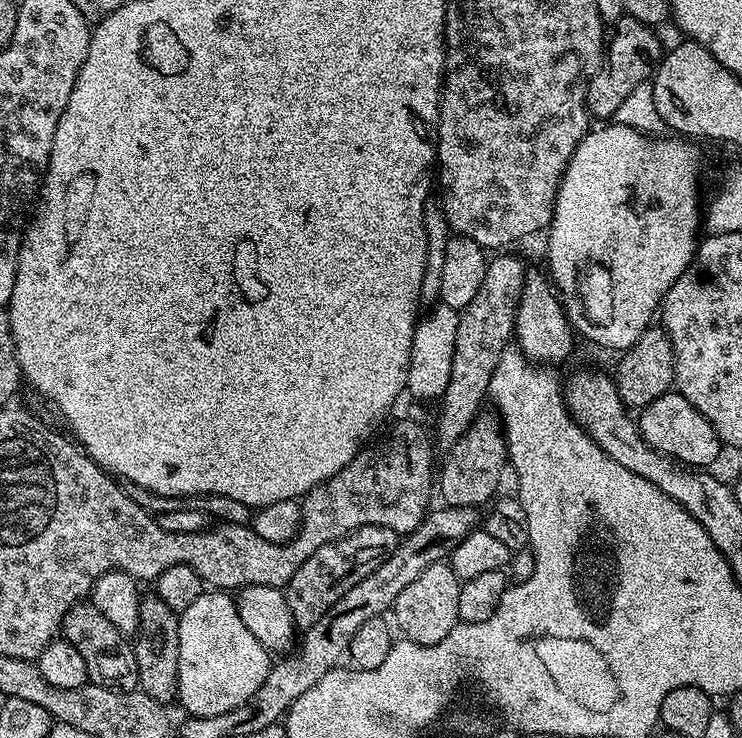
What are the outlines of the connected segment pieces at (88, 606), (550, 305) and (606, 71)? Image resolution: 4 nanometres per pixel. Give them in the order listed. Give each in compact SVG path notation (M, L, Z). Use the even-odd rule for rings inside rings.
M90 602L75 604L66 614L62 636L63 639L70 642L70 646L74 646L74 650L78 650L78 654L82 654L82 658L86 662L86 674L91 683L102 686L103 688L113 688L119 692L137 691L138 666L136 665L136 650L133 641L129 639L125 633L117 630L115 626L104 617L102 610L98 610Z
M529 271L524 277L524 287L516 303L514 344L527 360L540 366L553 366L552 364L566 359L571 354L574 330L564 313L561 297L546 279L545 273L540 272Z
M624 15L614 23L607 25L607 36L604 41L604 60L588 84L588 93L584 103L588 105L589 117L600 122L613 119L622 106L623 100L634 90L634 86L645 83L653 75L654 69L662 59L662 46L656 37L653 25L638 22L638 18Z

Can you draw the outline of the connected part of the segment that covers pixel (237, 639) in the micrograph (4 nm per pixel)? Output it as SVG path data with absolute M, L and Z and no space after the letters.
M205 590L201 596L194 598L186 610L179 613L178 626L178 704L185 708L188 716L217 716L226 714L242 702L249 700L266 682L266 674L270 667L268 649L246 630L242 618L238 615L235 599L224 590Z

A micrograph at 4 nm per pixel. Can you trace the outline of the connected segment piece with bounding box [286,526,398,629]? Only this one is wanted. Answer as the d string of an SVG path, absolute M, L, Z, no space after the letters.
M362 526L322 546L322 550L314 550L314 554L310 554L310 558L298 566L294 578L290 578L286 586L290 614L296 619L297 625L305 629L318 622L318 618L322 618L322 614L326 614L326 610L330 610L330 606L334 606L334 602L346 594L346 590L358 586L366 574L374 574L374 570L382 566L382 562L394 554L397 543L398 533L386 530L386 526Z

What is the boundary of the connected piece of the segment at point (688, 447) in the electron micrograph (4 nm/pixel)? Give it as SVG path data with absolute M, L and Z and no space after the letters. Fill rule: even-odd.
M673 390L662 398L654 398L645 408L639 409L638 423L644 441L651 448L664 452L680 461L685 466L712 466L716 455L722 451L722 445L714 426L686 398Z

